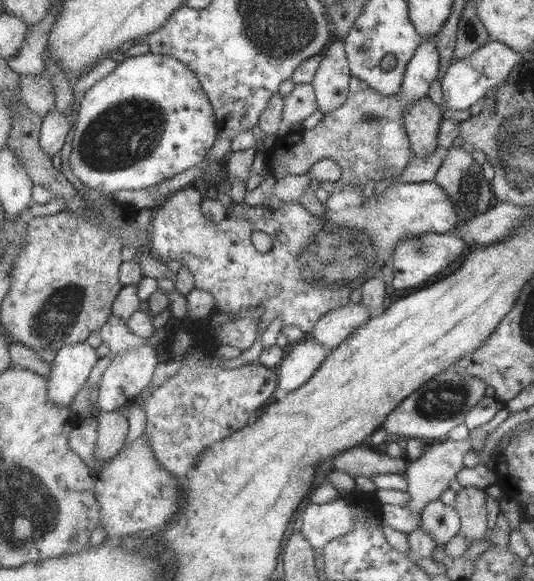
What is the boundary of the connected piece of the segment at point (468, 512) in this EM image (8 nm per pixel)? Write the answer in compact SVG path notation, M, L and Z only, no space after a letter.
M456 487L454 510L458 513L462 538L473 542L487 539L485 491L477 487Z

